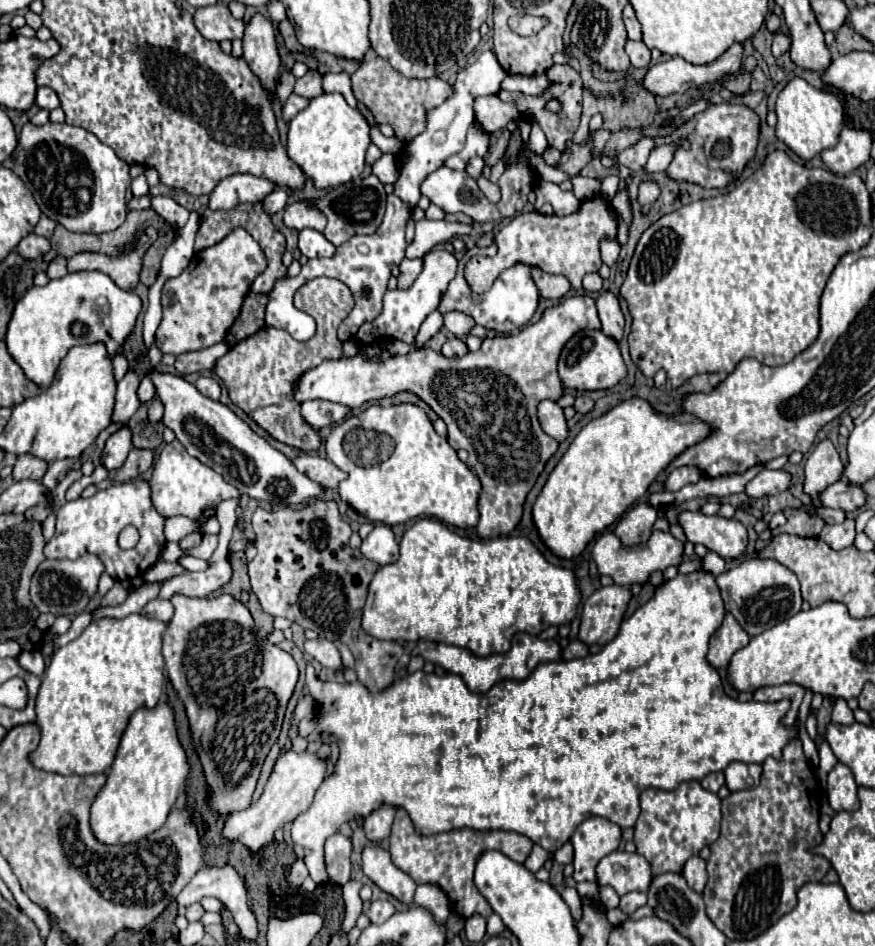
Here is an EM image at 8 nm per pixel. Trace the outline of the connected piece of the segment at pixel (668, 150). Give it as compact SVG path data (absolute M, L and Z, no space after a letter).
M678 140L678 142L674 142L674 144L666 144L666 146L654 148L654 150L650 152L650 158L648 158L644 170L650 172L650 174L654 174L654 172L664 172L664 170L668 168L670 160L672 160L674 150L676 150L678 146L688 148L688 140Z

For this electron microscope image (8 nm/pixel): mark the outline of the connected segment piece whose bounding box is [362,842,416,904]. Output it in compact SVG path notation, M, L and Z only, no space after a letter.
M370 842L362 850L362 870L380 890L396 896L406 904L414 902L414 880L392 864L390 852L384 850L380 844Z

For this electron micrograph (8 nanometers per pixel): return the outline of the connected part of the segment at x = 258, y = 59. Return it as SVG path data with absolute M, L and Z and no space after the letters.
M256 14L242 38L242 58L246 60L248 68L256 74L262 88L272 96L276 88L276 76L280 70L280 56L276 48L276 34L274 26L262 14Z

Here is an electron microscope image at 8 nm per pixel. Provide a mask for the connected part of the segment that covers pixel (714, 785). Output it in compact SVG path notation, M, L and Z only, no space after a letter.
M714 772L714 774L708 774L702 782L702 788L704 790L710 790L710 792L718 792L718 788L724 784L724 774L722 772Z

